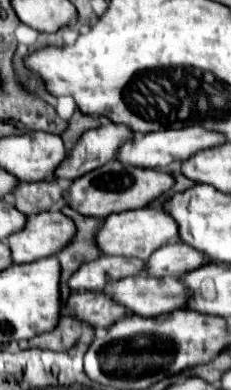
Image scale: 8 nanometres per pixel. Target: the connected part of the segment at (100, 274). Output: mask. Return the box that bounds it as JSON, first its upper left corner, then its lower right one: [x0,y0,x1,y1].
[67,255,143,291]

